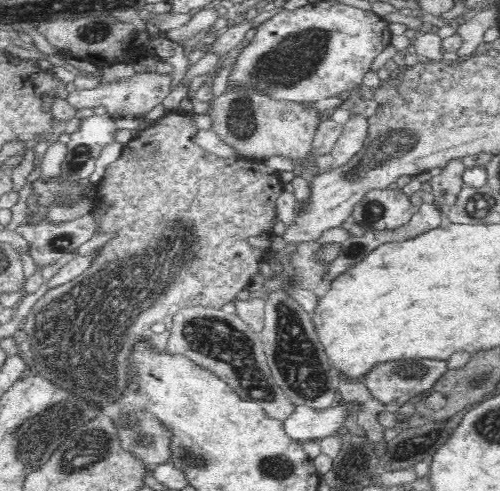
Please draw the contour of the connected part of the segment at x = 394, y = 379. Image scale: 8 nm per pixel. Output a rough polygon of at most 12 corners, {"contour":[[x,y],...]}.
{"contour":[[442,358],[376,365],[364,377],[396,409],[446,369]]}

